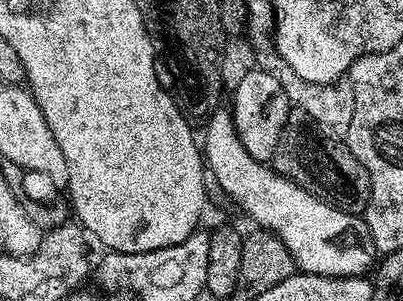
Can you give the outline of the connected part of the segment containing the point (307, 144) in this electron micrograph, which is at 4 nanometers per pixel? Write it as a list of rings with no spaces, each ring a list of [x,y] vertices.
[[[290,111],[289,121],[283,126],[273,151],[271,167],[280,176],[294,180],[303,190],[344,212],[364,213],[371,198],[371,178],[367,174],[367,166],[351,154],[348,144],[338,137],[323,134],[323,130],[319,130],[317,123],[305,112]]]

